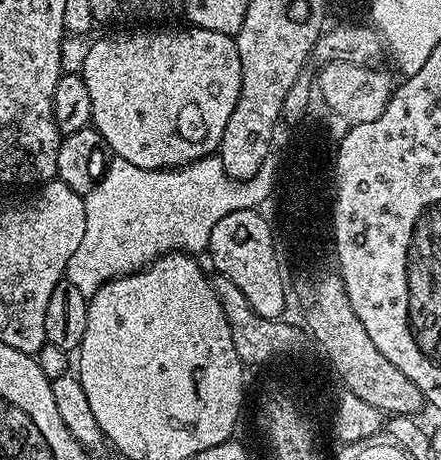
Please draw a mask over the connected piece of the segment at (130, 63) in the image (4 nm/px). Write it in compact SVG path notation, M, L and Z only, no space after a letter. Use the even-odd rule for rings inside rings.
M190 25L184 28L184 31L131 31L128 35L107 35L96 43L92 42L87 48L81 74L85 86L89 88L89 98L93 104L91 123L95 130L101 133L103 142L118 158L129 161L129 165L137 165L146 171L170 171L172 167L183 167L198 159L214 156L219 150L225 125L229 125L229 113L233 113L237 105L237 97L241 93L241 57L237 53L234 38L225 33L217 33L213 29L201 29Z

